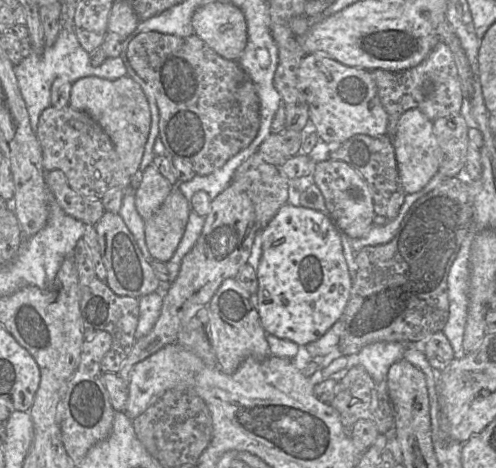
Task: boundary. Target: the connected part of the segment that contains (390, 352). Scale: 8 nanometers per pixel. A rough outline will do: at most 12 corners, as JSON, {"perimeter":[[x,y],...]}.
{"perimeter":[[376,342],[357,354],[376,383],[404,358],[408,344]]}

